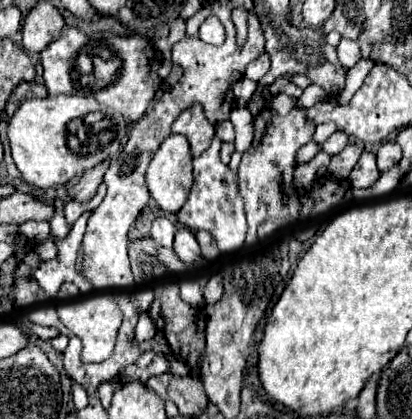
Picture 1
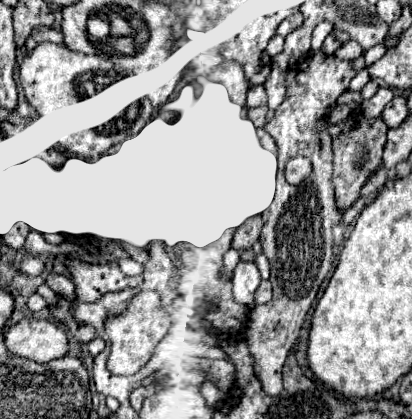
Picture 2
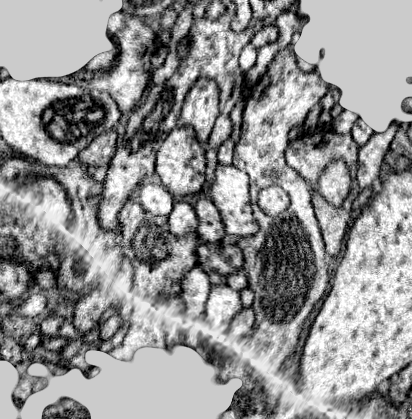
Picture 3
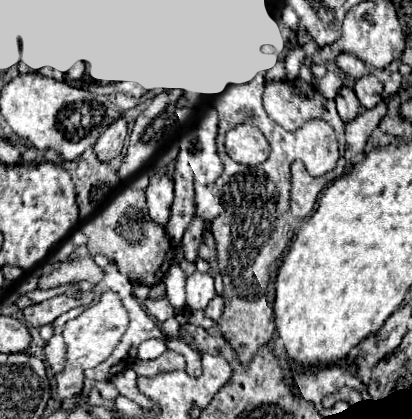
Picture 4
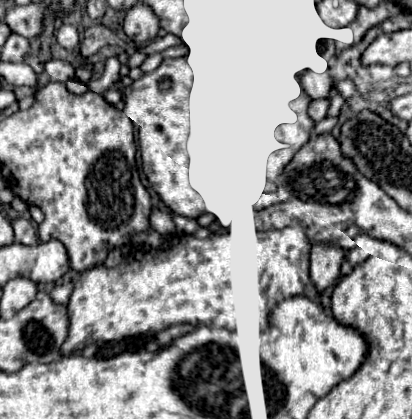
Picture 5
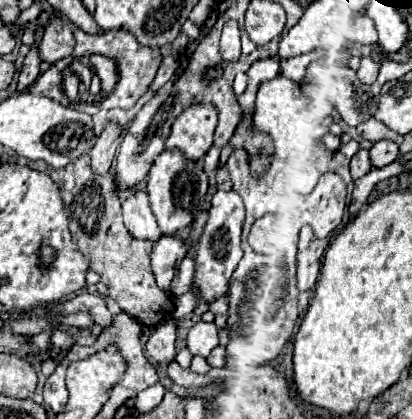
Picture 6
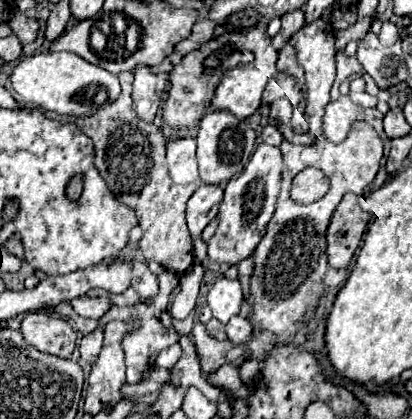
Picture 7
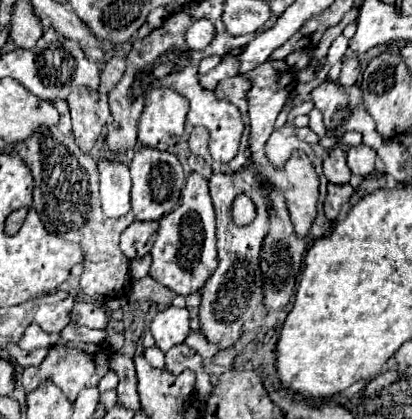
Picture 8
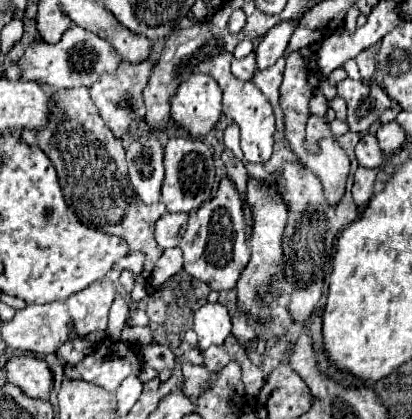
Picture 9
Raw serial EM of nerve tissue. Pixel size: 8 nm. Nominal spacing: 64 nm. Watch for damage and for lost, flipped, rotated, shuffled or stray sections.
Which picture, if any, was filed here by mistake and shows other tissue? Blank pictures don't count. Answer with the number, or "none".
5

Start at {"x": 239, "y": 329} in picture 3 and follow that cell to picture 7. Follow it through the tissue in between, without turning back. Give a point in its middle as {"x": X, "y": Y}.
{"x": 239, "y": 330}

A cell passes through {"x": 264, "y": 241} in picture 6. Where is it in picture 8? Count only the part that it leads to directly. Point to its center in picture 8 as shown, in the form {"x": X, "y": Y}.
{"x": 243, "y": 211}

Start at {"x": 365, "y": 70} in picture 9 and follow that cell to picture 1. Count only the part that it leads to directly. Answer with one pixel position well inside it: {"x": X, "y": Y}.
{"x": 348, "y": 53}

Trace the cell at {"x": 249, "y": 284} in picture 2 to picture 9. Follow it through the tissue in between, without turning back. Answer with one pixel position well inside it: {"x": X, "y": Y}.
{"x": 212, "y": 324}

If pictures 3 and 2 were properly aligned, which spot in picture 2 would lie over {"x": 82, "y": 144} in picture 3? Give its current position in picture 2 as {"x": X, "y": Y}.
{"x": 112, "y": 136}

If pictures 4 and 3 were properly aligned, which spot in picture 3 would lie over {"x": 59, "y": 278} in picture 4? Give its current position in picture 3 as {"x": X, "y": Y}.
{"x": 100, "y": 305}

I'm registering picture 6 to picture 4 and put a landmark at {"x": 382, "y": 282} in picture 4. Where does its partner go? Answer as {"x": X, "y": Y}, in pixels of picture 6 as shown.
{"x": 384, "y": 350}

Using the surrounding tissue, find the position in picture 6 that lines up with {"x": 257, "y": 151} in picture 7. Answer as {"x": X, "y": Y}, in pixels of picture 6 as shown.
{"x": 216, "y": 199}

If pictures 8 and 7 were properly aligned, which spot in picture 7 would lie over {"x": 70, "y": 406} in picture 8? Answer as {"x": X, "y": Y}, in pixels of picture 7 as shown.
{"x": 130, "y": 375}

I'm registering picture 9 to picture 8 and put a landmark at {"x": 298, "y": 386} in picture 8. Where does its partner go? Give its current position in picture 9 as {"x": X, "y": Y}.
{"x": 338, "y": 377}

